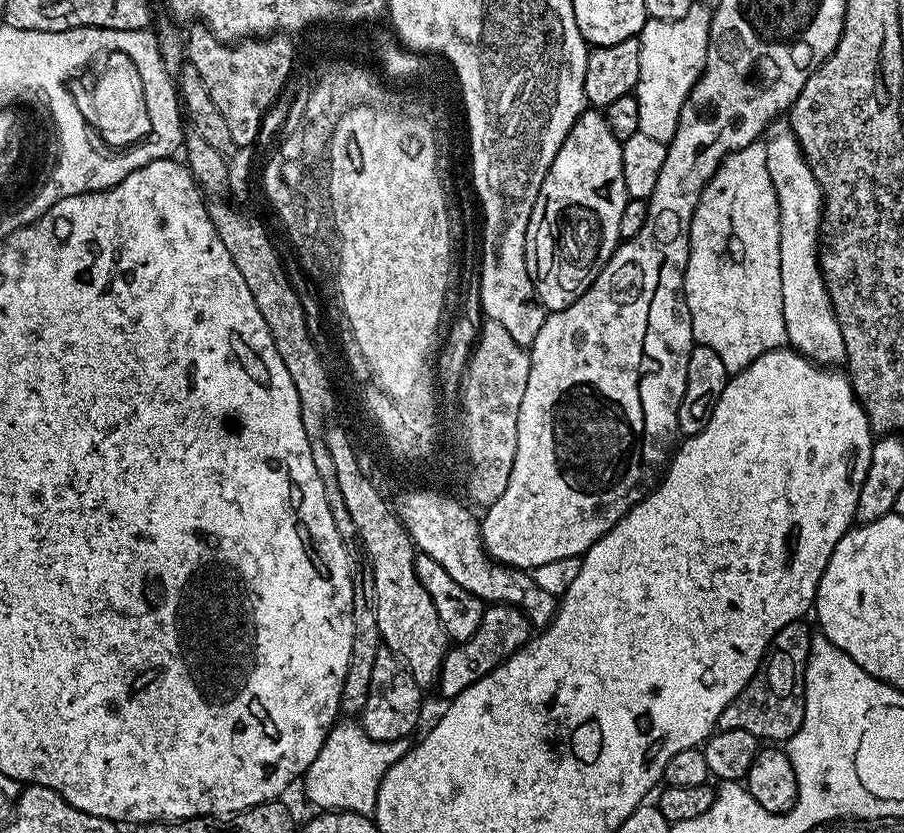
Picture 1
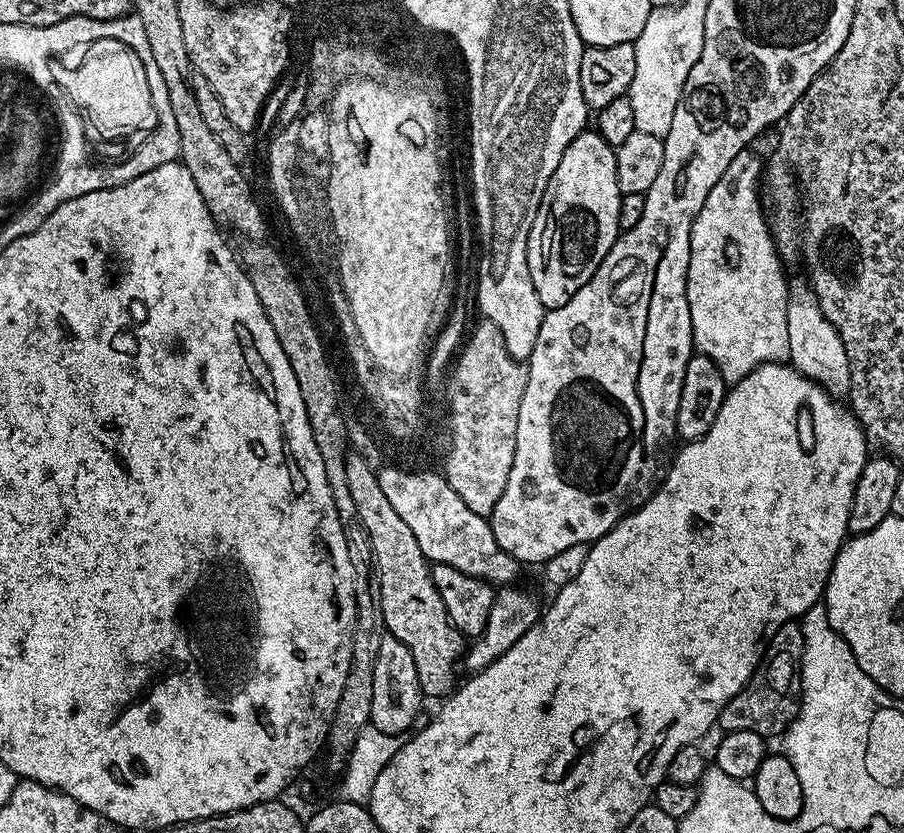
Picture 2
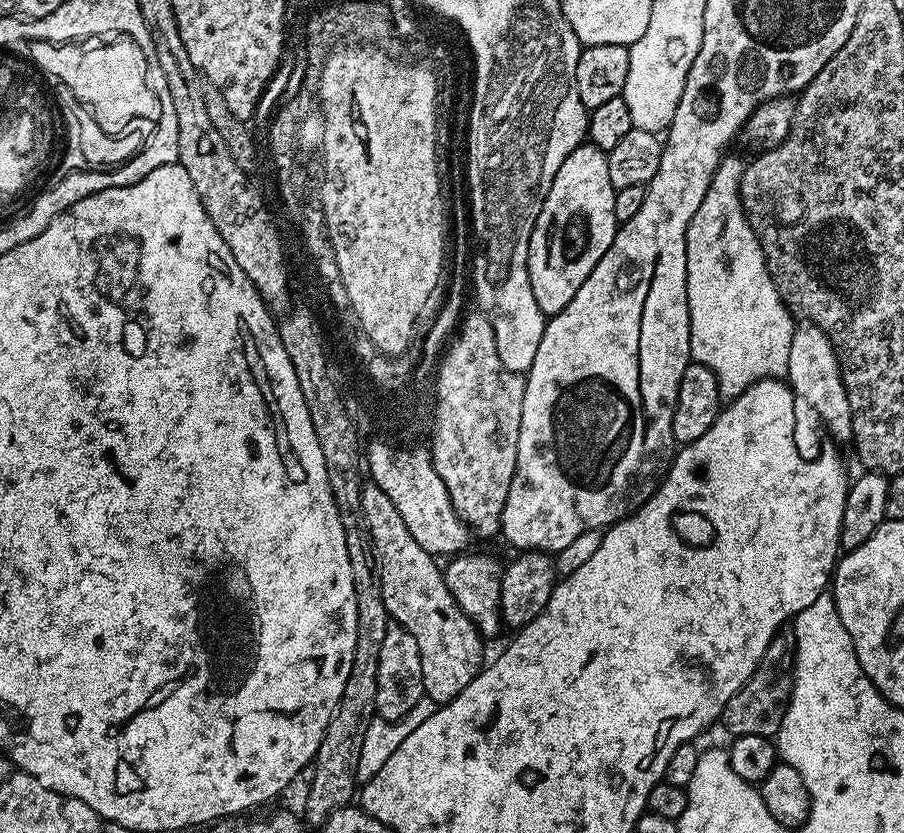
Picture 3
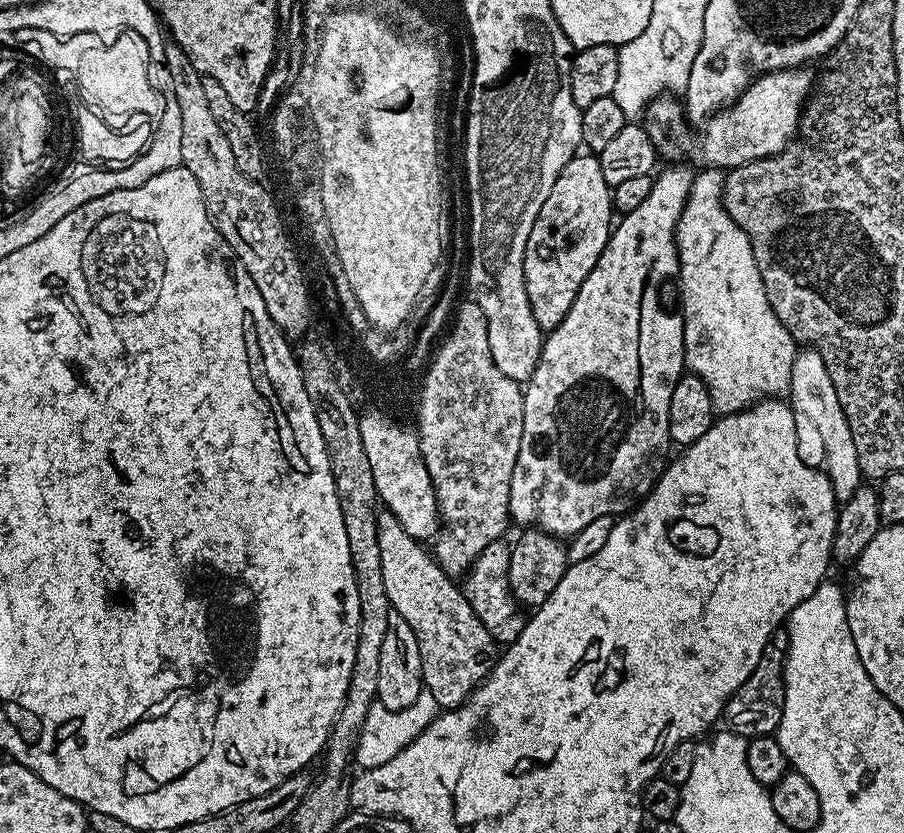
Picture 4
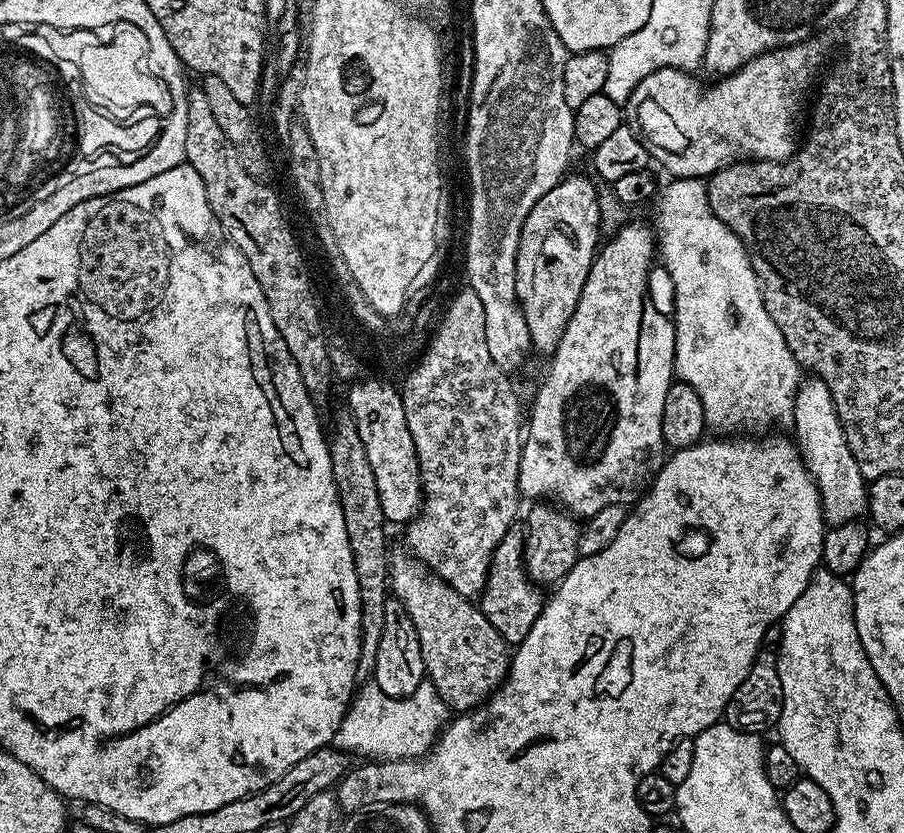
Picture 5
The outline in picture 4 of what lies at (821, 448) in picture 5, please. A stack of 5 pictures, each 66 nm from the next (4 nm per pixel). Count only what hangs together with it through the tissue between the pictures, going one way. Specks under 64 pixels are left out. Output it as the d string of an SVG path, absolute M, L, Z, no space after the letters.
M811 350L797 351L788 392L793 409L812 423L812 428L824 447L822 468L828 473L837 501L850 499L862 487L858 449L854 446L854 434L850 434L850 422L846 422L842 402L838 402L838 390L834 390L834 382L830 382L830 370L826 370L826 362L822 362L822 354Z

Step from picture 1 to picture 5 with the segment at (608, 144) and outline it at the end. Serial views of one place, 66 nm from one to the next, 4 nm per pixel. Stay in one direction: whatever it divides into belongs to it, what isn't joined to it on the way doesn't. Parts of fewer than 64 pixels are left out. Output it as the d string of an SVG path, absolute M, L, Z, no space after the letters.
M565 175L558 186L554 186L554 190L550 190L550 194L542 194L542 198L538 198L538 206L534 206L534 210L530 210L530 214L526 218L526 222L522 226L522 238L518 242L518 262L516 263L516 297L522 306L522 314L526 318L526 326L530 326L530 342L533 349L537 353L541 352L544 358L551 357L555 352L558 342L562 338L562 334L566 330L566 326L570 322L570 318L574 314L574 310L578 306L578 298L582 294L582 286L586 286L586 278L588 271L596 258L598 245L600 240L600 200L596 197L596 188L584 176Z

